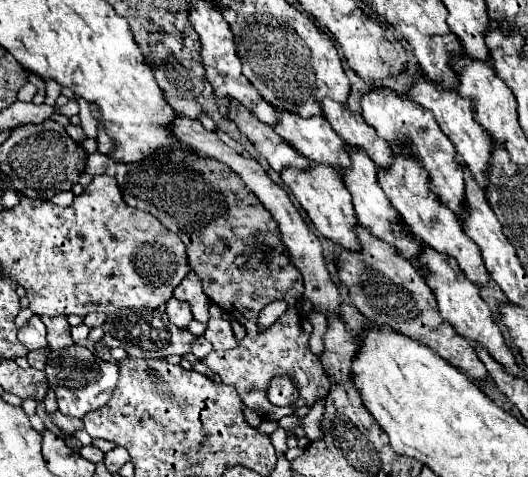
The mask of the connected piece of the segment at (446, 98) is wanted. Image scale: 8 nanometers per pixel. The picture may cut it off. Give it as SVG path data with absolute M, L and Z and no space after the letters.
M416 74L414 76L414 86L410 88L408 92L408 98L416 104L420 104L422 108L426 110L432 110L440 130L450 138L450 142L456 146L456 152L460 156L460 160L466 164L466 168L470 170L470 174L474 174L474 180L478 182L478 186L486 192L486 186L488 186L488 176L486 176L486 170L490 168L490 156L492 156L492 138L490 134L480 126L476 124L474 120L474 114L472 114L472 102L468 102L466 98L458 96L456 90L444 90L444 92L438 92L438 86L428 80L426 76L422 74Z

